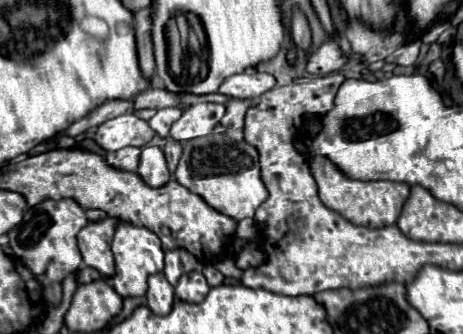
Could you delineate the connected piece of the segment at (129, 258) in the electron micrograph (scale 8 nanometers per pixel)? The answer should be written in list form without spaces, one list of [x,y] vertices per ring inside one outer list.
[[[126,222],[118,224],[118,230],[114,234],[114,258],[116,258],[116,272],[110,278],[104,278],[122,298],[128,296],[144,296],[146,294],[146,280],[150,274],[162,272],[164,268],[165,252],[162,252],[162,244],[158,236],[140,226],[132,226]]]

